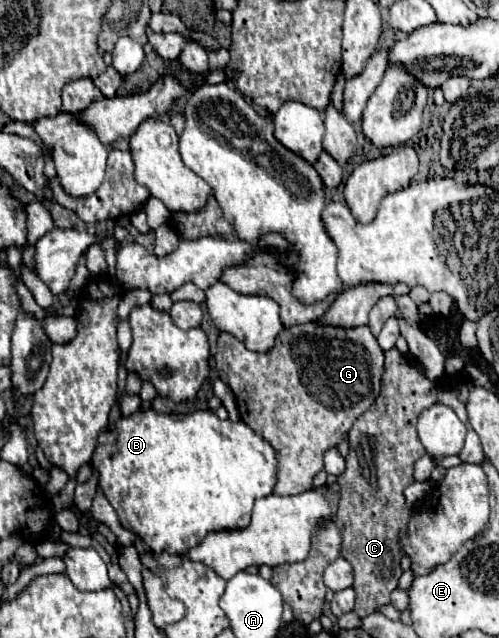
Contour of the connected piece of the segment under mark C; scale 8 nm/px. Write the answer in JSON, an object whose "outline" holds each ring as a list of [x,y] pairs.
{"outline":[[[398,349],[384,351],[384,373],[380,381],[380,393],[372,407],[356,419],[352,429],[348,431],[350,451],[346,455],[346,471],[338,477],[340,483],[340,505],[334,517],[336,527],[342,533],[342,557],[354,567],[354,591],[356,591],[356,607],[354,611],[364,619],[366,615],[378,611],[378,607],[390,603],[390,593],[396,589],[398,579],[402,575],[400,559],[402,545],[400,537],[408,529],[410,509],[406,509],[404,489],[414,483],[414,463],[426,453],[418,435],[416,435],[416,419],[418,415],[436,403],[436,385],[424,375],[422,369],[414,367],[406,357],[398,353]]]}

